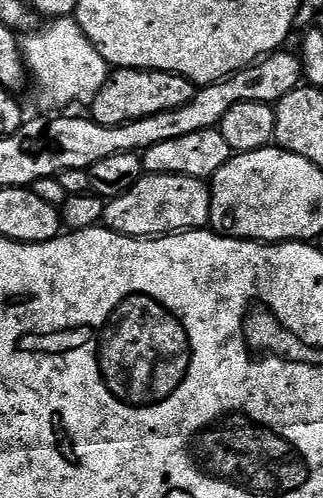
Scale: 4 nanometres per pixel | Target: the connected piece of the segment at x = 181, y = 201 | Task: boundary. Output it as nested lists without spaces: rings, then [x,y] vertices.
[[[145,174],[127,192],[105,203],[104,225],[119,234],[151,238],[200,230],[210,225],[210,187],[202,179],[182,174]]]

